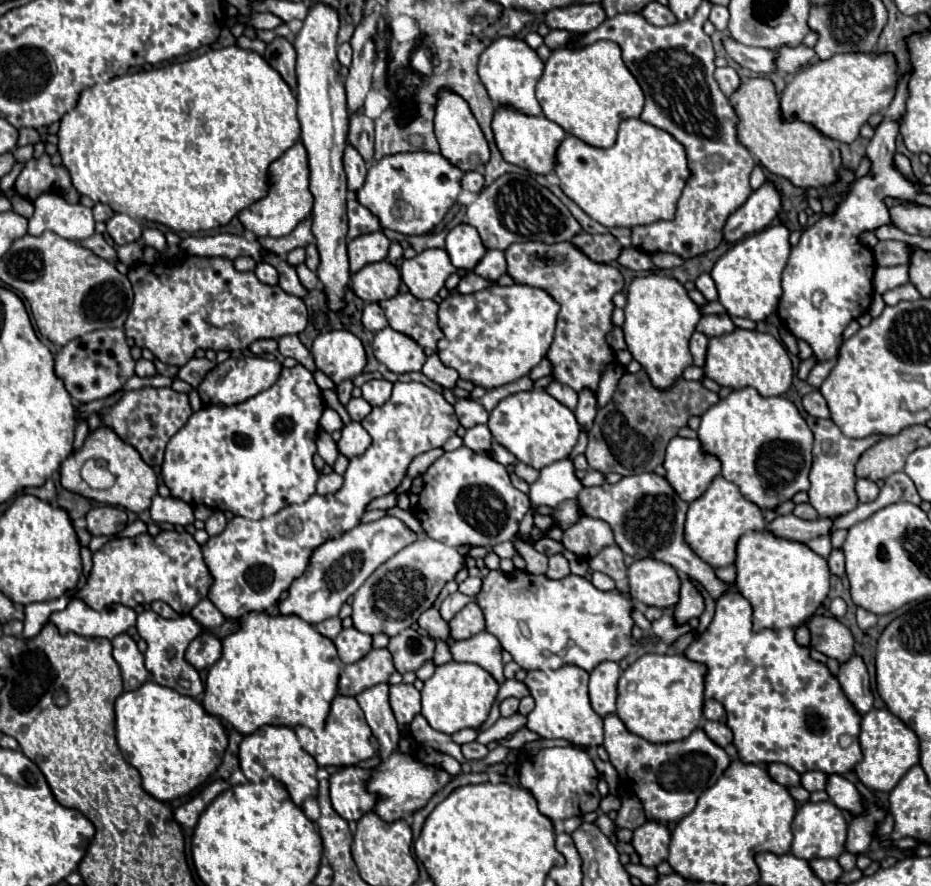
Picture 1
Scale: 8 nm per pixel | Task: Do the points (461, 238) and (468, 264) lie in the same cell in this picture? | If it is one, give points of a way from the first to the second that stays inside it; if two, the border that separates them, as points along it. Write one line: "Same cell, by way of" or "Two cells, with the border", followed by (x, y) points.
Same cell, by way of (467, 253)

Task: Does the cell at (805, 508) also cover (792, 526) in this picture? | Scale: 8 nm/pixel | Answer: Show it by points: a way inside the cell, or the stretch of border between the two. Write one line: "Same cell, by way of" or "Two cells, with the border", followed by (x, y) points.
Two cells, with the border (793, 513), (795, 516), (798, 516), (799, 518), (804, 518), (805, 520), (816, 520), (819, 516)

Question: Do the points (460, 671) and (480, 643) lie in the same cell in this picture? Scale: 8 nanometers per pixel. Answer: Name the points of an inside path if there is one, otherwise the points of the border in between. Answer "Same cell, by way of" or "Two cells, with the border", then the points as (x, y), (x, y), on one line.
Two cells, with the border (452, 659), (457, 662), (478, 664), (487, 672), (490, 672), (500, 685)

